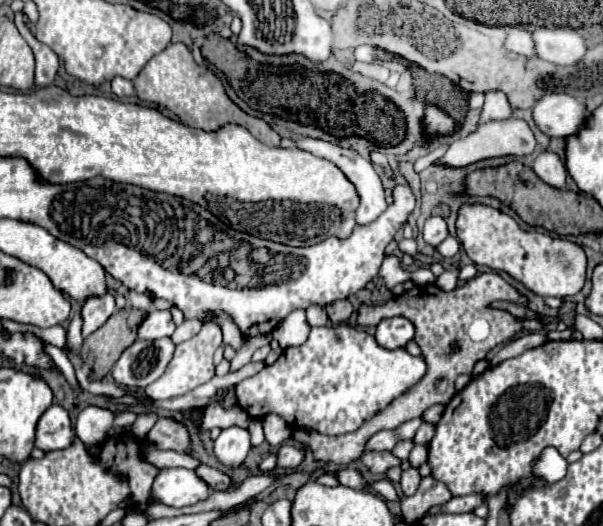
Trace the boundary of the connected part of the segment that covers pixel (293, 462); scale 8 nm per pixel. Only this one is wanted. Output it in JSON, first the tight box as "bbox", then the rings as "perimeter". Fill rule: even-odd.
{"bbox":[277,444,305,468],"perimeter":[[[283,444],[277,452],[279,460],[277,466],[281,468],[297,468],[305,460],[305,448],[295,446],[295,444]]]}

